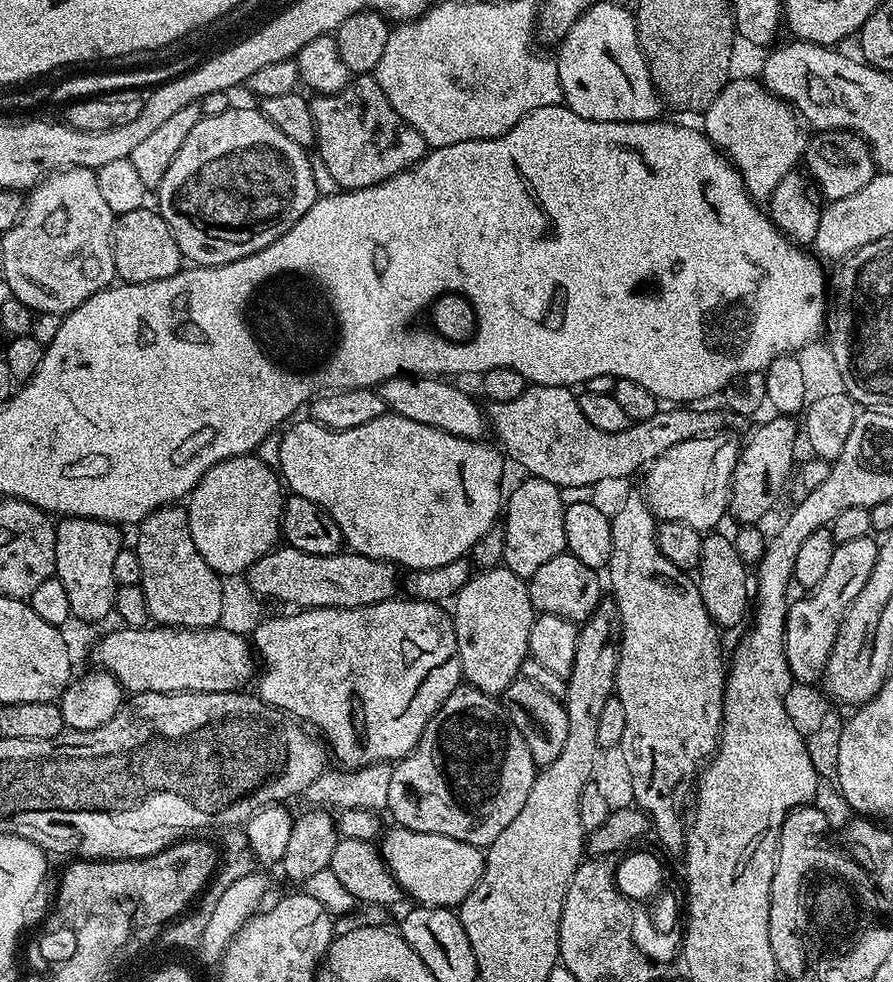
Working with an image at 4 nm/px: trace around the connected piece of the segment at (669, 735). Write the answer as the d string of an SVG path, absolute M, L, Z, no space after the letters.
M639 495L632 496L629 500L624 500L620 504L620 509L615 513L611 513L612 529L610 530L610 558L608 559L608 567L606 569L606 580L612 583L611 599L615 600L618 606L618 614L620 615L620 661L616 667L616 687L614 689L615 699L622 702L622 710L626 713L626 730L622 734L622 742L618 749L618 755L624 759L624 768L628 771L628 784L632 787L632 796L635 807L639 808L650 821L651 831L656 832L658 839L664 843L664 848L668 852L683 853L684 838L686 835L686 819L684 820L684 811L689 811L690 801L694 796L697 779L705 765L712 758L716 745L720 742L720 725L724 722L724 682L726 679L726 656L720 653L720 636L715 624L712 623L710 614L706 610L706 606L702 602L702 594L700 593L699 583L695 579L692 580L687 571L678 566L674 566L674 562L670 562L670 558L666 558L666 554L662 554L662 550L656 541L656 529L658 521L648 508L647 500Z

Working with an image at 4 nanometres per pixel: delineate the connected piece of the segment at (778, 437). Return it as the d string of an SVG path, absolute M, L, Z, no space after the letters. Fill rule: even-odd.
M779 414L771 417L761 428L752 432L748 441L743 441L740 457L736 460L732 475L732 489L728 495L729 517L733 516L740 526L756 526L762 514L774 505L781 503L783 487L793 475L792 443L798 440L798 424L791 416Z

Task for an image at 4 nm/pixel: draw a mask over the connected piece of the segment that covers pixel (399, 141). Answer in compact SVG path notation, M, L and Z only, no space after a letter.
M360 74L349 79L348 85L341 92L329 96L313 95L310 103L316 127L315 151L320 151L320 160L329 178L341 189L365 188L386 182L394 178L394 174L414 167L429 151L430 145L422 138L422 134L411 128L398 114L398 110L390 106L382 86L371 75Z

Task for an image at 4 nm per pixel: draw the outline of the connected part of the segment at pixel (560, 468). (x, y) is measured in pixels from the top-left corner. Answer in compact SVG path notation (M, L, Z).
M534 384L525 387L518 398L513 398L511 402L491 402L486 408L486 420L496 431L500 438L499 447L503 449L509 457L513 456L522 467L525 468L529 477L537 480L545 480L556 485L557 488L569 488L570 486L586 486L592 488L600 484L603 480L620 480L623 476L632 476L636 471L652 463L661 456L670 446L674 446L683 440L698 438L705 434L719 432L727 429L728 424L737 423L737 416L733 412L719 410L720 412L699 412L696 406L668 406L665 410L658 410L654 418L646 418L629 423L626 430L606 434L606 430L598 430L588 419L586 414L582 414L577 393L572 388L562 386L542 386Z

